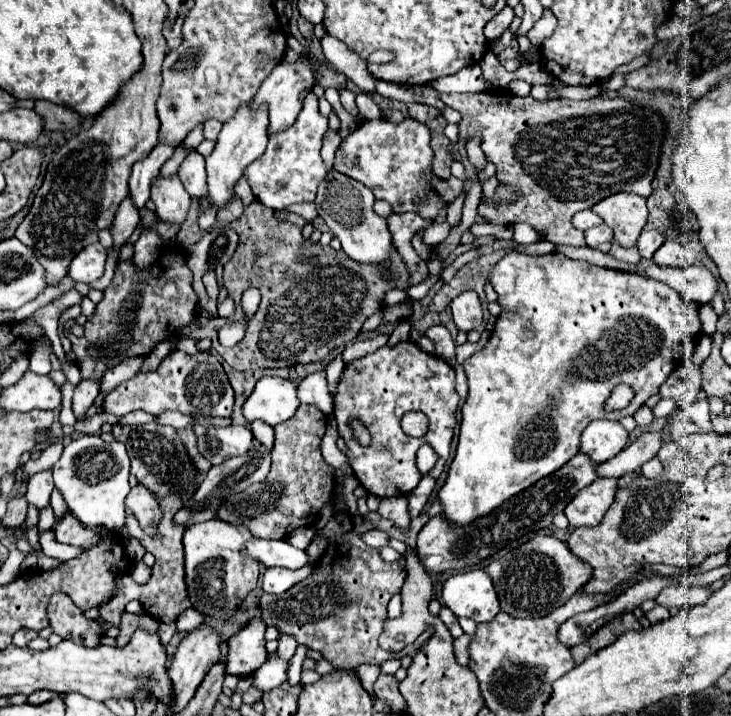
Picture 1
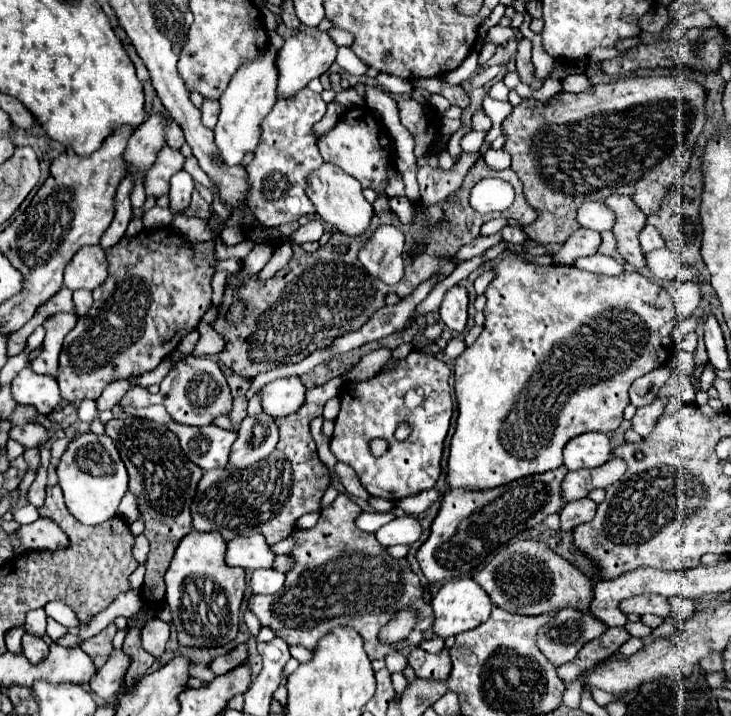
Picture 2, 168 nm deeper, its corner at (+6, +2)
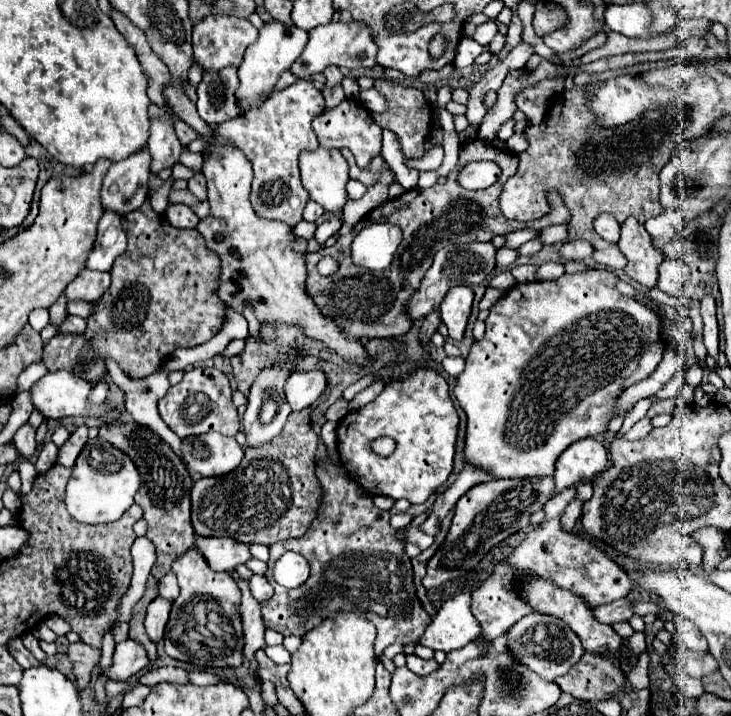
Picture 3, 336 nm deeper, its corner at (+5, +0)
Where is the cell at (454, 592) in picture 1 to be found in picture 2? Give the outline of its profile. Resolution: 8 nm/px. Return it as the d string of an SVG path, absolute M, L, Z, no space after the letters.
M460 578L444 582L444 586L432 598L432 608L434 608L434 624L432 624L434 634L438 638L450 638L486 622L492 610L492 602L488 594L472 578Z

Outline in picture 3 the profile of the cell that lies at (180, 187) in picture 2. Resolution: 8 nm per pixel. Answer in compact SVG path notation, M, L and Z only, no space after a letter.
M169 204L165 214L167 214L167 220L177 228L195 228L199 224L197 214L185 204Z

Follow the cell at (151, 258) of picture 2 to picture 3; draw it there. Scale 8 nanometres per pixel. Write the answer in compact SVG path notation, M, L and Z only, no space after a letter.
M145 202L139 210L129 212L129 214L123 216L123 230L125 230L125 234L127 234L127 250L115 260L115 264L113 264L113 268L111 268L111 278L113 278L113 282L111 282L109 290L107 290L97 302L93 302L93 314L87 318L87 330L85 330L83 334L57 334L57 336L43 348L43 360L45 360L45 366L49 368L49 372L67 370L67 372L71 372L71 374L75 374L75 376L79 376L79 378L87 378L87 382L91 382L91 384L97 384L99 380L103 380L103 378L107 376L107 364L105 364L105 360L107 360L107 358L113 358L113 360L121 366L121 370L123 370L131 380L141 380L141 378L147 378L149 374L153 374L155 370L159 370L161 362L167 360L177 348L189 348L189 346L203 344L203 342L207 342L209 338L213 338L213 336L217 334L217 330L221 328L221 322L223 322L223 318L225 318L225 306L223 306L221 298L217 296L219 274L221 274L221 260L219 260L219 256L217 256L213 250L209 250L209 248L205 246L205 238L203 238L195 228L193 228L193 230L181 230L181 228L171 226L163 216L159 216L159 214L153 212L153 208L151 208L149 202Z

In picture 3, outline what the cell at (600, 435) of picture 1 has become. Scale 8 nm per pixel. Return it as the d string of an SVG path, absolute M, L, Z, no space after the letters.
M583 438L573 442L563 456L559 456L557 470L553 474L557 490L595 478L607 466L607 450L595 438Z

